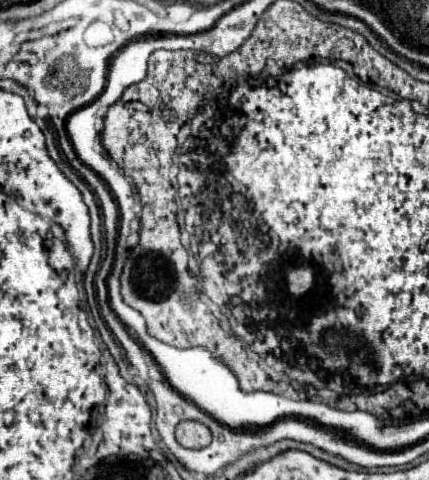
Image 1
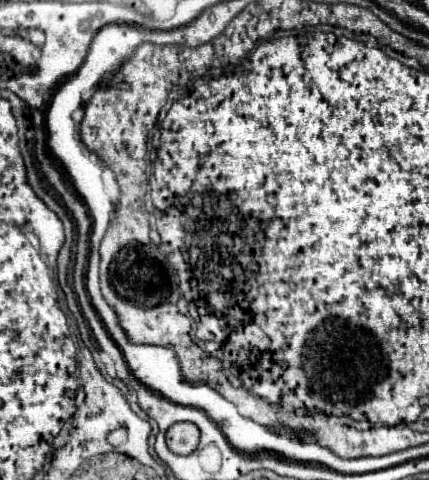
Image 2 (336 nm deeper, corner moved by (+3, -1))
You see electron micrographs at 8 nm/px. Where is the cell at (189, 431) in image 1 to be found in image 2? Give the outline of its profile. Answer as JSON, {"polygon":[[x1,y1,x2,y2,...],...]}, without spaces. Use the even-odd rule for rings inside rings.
{"polygon":[[177,422,167,430,167,446,175,454,191,454,199,444,199,428,191,422]]}

